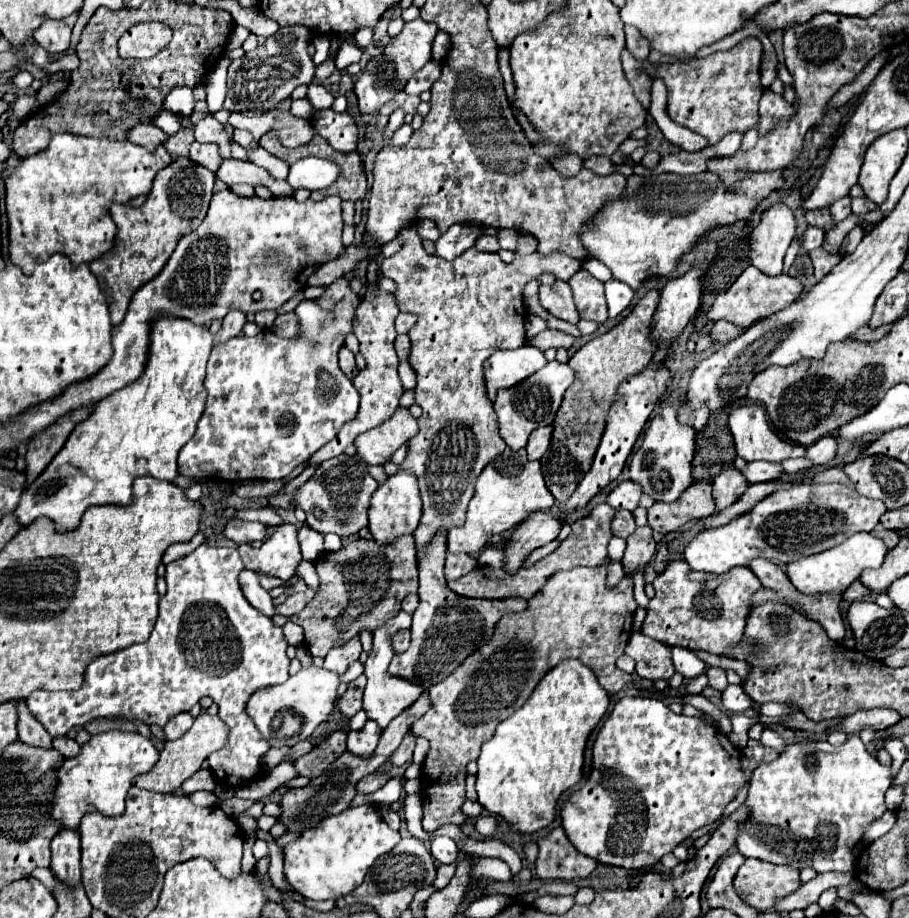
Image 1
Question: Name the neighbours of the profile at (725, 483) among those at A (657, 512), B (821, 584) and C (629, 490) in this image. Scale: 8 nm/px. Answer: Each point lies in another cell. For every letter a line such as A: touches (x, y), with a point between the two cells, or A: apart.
A: touches (712, 497)
B: apart
C: apart

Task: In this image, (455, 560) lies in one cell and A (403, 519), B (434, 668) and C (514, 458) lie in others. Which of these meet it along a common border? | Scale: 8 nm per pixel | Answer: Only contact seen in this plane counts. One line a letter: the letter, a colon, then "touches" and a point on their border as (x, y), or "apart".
A: apart
B: touches (443, 567)
C: touches (462, 552)

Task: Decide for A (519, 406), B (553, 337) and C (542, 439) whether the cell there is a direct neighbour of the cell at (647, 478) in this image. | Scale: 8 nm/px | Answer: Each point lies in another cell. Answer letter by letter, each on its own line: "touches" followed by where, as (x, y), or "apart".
A: apart
B: apart
C: apart

